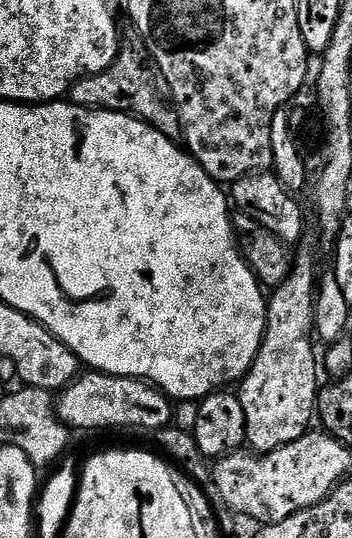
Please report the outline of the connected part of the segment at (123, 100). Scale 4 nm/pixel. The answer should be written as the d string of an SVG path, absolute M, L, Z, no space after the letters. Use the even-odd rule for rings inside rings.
M121 50L117 54L116 60L105 71L99 71L97 75L87 75L84 79L77 79L68 88L67 102L79 107L90 107L102 111L131 113L142 122L149 123L154 129L158 129L167 139L179 140L181 138L179 117L176 115L172 103L162 94L149 64L144 59L145 64L140 60L142 55L139 50L137 51Z

